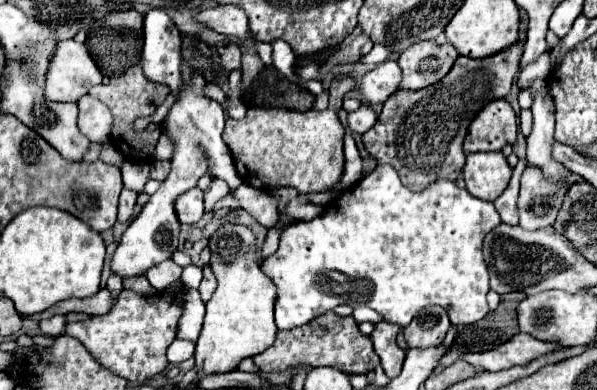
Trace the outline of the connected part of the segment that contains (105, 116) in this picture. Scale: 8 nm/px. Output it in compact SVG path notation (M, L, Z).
M83 96L79 102L79 130L91 140L91 142L111 142L109 132L113 128L113 114L105 104L91 96Z

